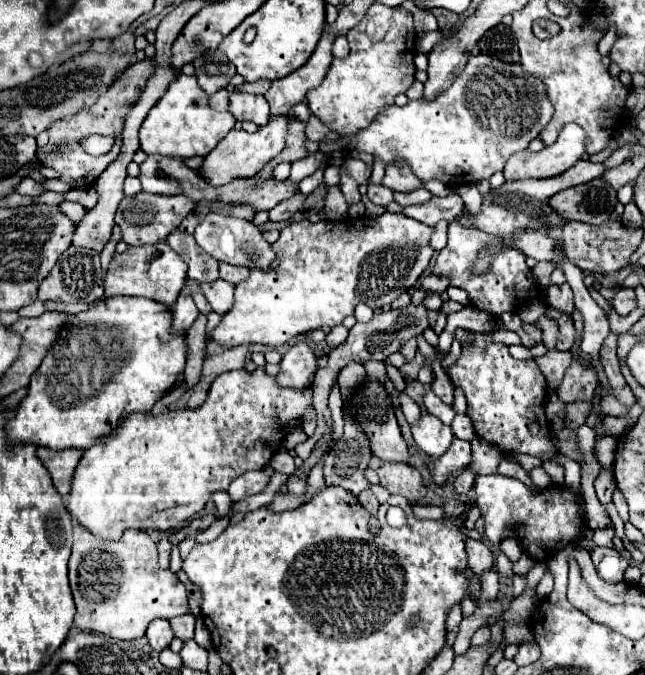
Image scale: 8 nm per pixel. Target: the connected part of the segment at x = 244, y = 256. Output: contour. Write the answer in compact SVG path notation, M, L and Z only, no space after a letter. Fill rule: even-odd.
M208 213L204 221L194 231L196 243L210 253L214 259L236 265L236 267L248 267L248 269L260 269L268 271L272 263L276 261L276 253L272 245L262 237L260 229L254 223L248 223L244 219L236 217L224 217L222 213Z

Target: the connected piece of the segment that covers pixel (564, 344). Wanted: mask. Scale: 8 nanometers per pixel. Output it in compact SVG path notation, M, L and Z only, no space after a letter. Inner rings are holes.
M548 307L544 311L544 317L548 317L548 319L552 319L552 321L558 323L560 335L556 339L556 349L558 351L570 351L572 345L574 345L574 341L576 341L576 329L574 329L574 323L572 323L570 315L566 315L566 313L558 311L558 309L550 309Z

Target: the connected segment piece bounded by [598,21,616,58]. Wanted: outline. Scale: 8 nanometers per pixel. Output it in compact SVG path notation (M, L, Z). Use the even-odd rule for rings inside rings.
M608 21L608 23L610 28L598 43L598 51L602 54L602 56L607 56L610 58L610 51L616 40L616 30L613 27L611 21Z

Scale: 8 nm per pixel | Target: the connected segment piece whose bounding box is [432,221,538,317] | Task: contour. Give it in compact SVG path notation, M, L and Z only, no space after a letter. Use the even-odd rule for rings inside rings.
M452 221L448 227L448 245L438 253L434 273L450 277L450 283L456 287L462 287L470 295L470 303L482 311L486 311L492 317L500 317L500 313L506 311L516 311L522 303L530 299L530 291L538 289L538 283L534 281L534 275L530 267L526 265L526 255L520 249L514 247L504 247L496 257L492 267L478 275L472 271L473 263L482 250L490 250L495 245L495 238L504 243L513 236L496 236L484 233L478 229L472 229L460 225L458 221Z

